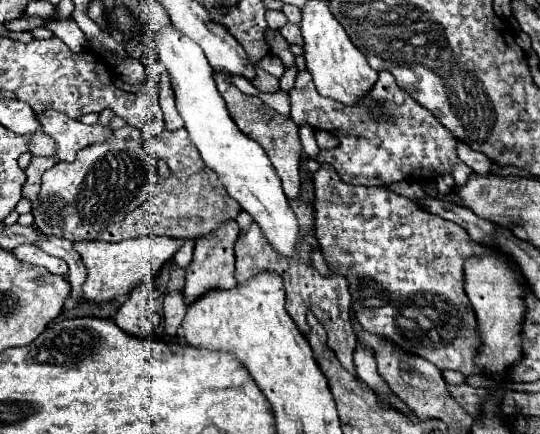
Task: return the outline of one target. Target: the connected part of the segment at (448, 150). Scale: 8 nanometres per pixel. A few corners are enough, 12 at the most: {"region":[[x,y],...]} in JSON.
{"region":[[308,69],[290,117],[338,137],[318,163],[368,187],[474,173],[456,137],[380,71],[364,103]]}

